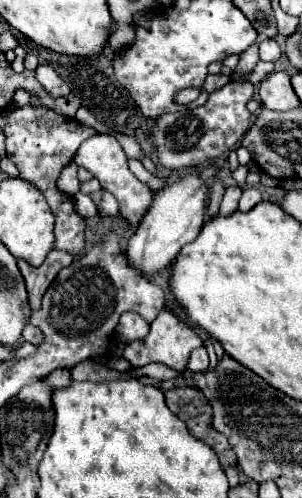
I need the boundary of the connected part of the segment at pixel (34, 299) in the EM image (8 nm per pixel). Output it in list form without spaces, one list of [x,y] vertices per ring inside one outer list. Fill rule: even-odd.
[[[51,250],[39,268],[33,268],[25,260],[19,260],[19,270],[21,270],[25,284],[27,284],[31,310],[41,308],[41,298],[43,298],[45,290],[49,288],[53,278],[59,274],[59,270],[69,266],[71,262],[73,262],[73,256],[69,256],[67,252],[57,252],[57,250]]]

